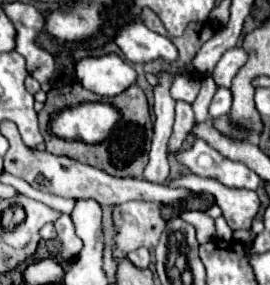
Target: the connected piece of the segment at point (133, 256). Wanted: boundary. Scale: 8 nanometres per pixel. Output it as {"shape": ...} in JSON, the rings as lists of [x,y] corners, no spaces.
{"shape":[[[138,248],[138,250],[132,250],[128,254],[128,260],[136,266],[136,268],[148,268],[150,266],[150,252],[146,248]]]}

